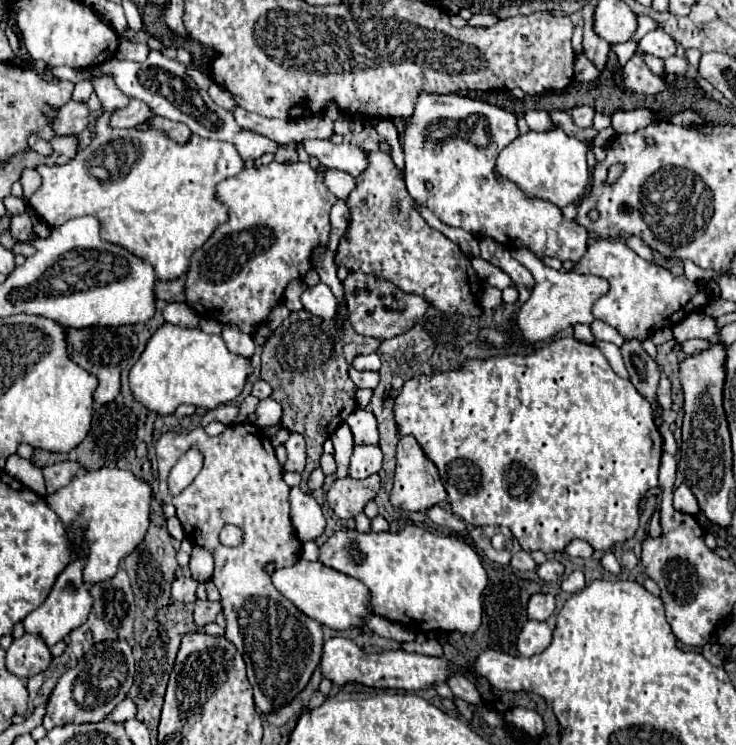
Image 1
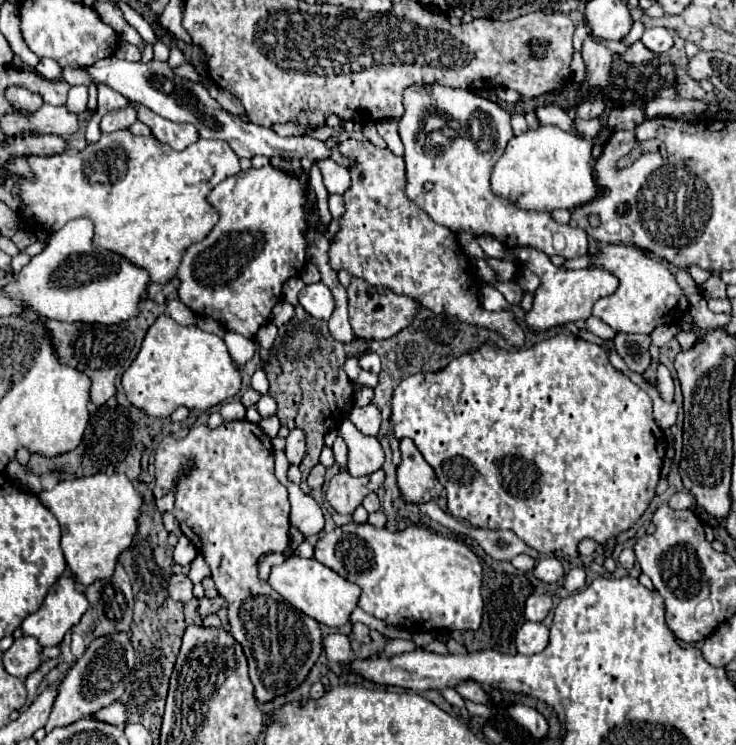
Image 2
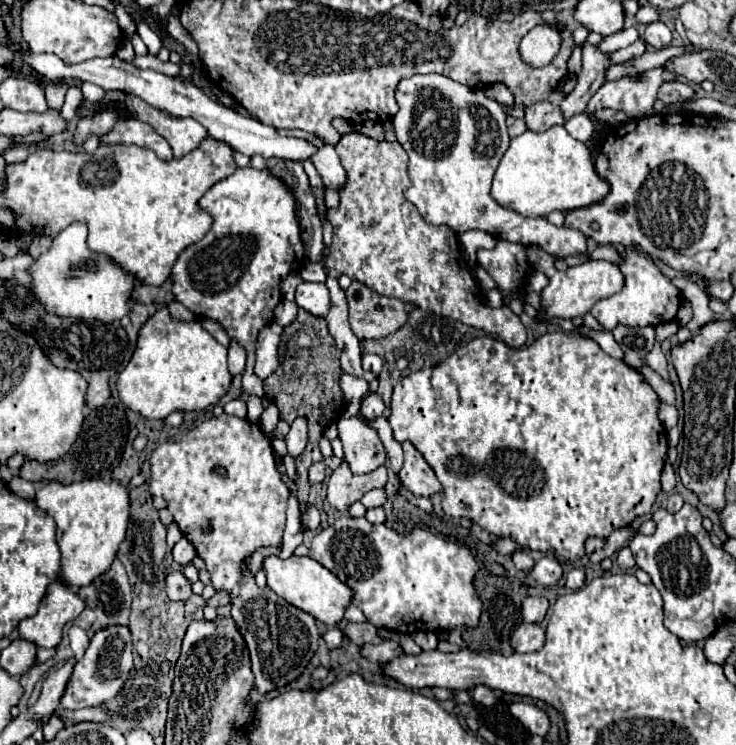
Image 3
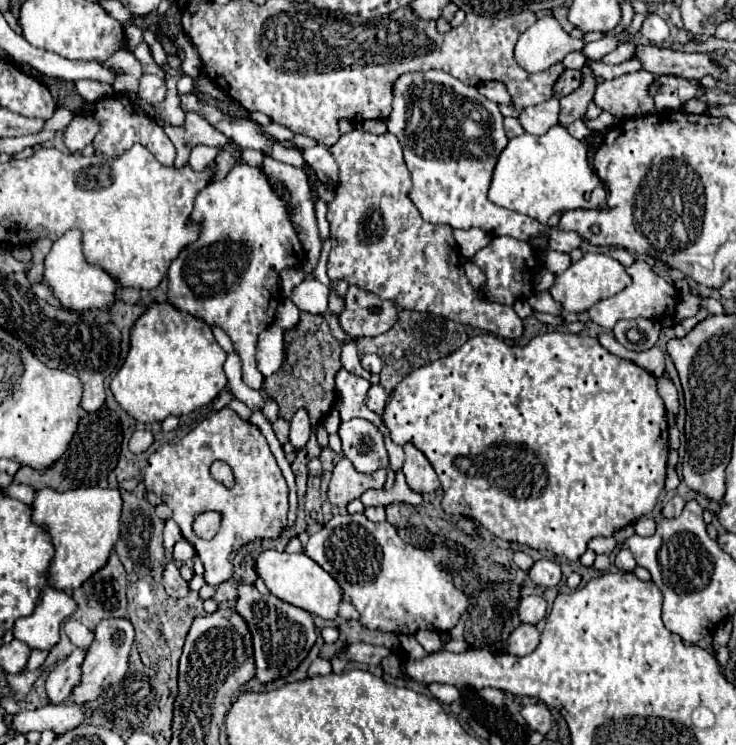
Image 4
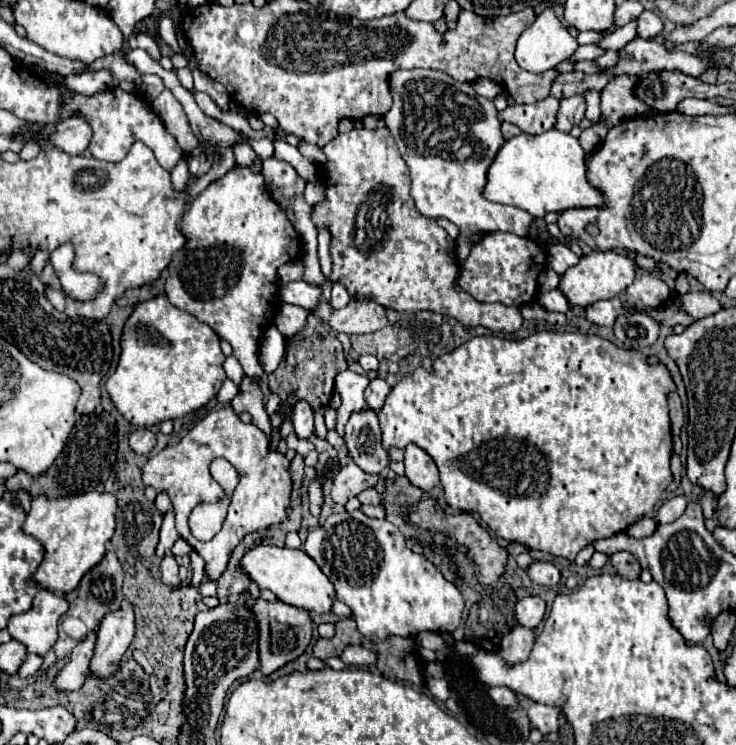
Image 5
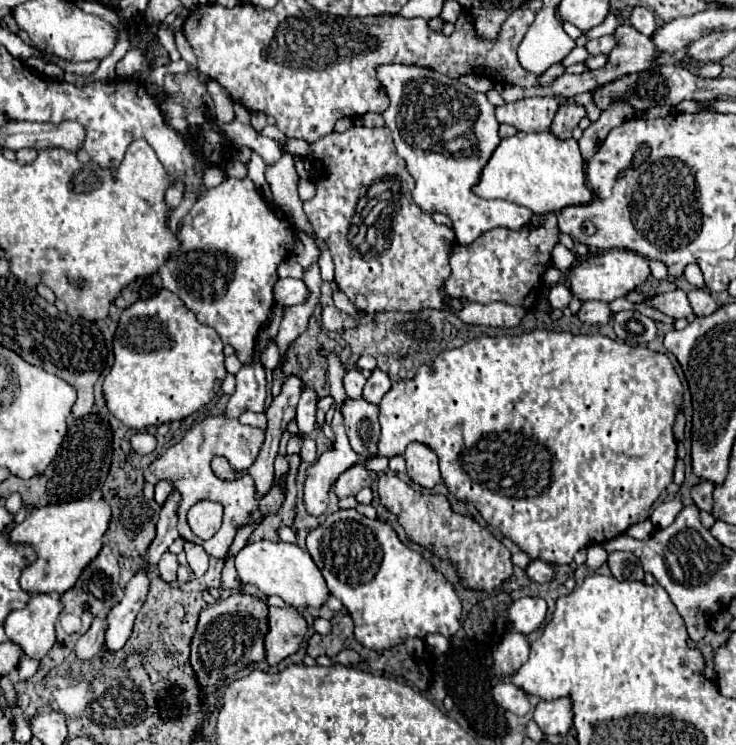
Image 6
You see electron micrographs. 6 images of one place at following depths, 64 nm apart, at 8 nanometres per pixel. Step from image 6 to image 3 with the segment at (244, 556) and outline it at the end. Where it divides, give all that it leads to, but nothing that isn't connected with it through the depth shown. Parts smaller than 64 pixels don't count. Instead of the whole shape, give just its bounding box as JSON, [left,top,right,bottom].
[262,556,354,626]

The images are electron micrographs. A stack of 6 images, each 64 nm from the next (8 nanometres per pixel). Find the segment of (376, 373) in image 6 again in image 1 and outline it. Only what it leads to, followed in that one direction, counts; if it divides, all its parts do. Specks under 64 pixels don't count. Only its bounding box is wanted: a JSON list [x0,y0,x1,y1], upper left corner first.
[346,408,378,444]

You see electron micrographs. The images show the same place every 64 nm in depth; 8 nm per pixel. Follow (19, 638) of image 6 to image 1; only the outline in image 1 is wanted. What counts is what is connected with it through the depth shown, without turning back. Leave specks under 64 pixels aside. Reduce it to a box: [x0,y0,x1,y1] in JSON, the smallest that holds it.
[22,556,94,646]

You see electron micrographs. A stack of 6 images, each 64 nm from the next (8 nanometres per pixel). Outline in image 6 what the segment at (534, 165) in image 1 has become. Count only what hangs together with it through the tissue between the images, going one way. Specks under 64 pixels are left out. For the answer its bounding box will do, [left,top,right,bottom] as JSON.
[474,132,592,214]

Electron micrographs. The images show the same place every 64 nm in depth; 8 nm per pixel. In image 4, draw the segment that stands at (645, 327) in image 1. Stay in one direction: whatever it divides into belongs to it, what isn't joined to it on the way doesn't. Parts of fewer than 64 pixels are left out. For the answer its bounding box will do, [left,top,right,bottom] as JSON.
[588,260,678,330]

